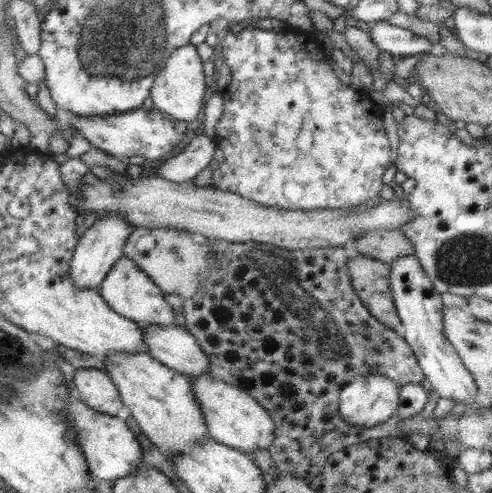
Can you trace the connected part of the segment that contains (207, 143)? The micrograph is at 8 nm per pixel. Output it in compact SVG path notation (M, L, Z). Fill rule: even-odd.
M196 133L179 154L159 164L154 175L173 182L191 182L195 174L209 164L215 147L215 140Z

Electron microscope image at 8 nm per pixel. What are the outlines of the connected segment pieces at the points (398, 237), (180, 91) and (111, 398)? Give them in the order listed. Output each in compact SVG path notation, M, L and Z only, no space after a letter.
M400 230L363 231L352 242L359 255L377 261L391 263L403 256L415 258L411 243Z
M191 44L183 46L169 58L166 62L167 66L162 70L161 74L155 79L154 86L151 89L153 106L156 109L177 118L181 122L191 123L195 120L195 116L201 110L201 102L203 102L203 92L205 92L205 84L203 84L203 72L201 72L201 62L197 58L197 52Z
M88 368L75 370L74 396L99 412L117 416L124 402L114 379L105 370Z

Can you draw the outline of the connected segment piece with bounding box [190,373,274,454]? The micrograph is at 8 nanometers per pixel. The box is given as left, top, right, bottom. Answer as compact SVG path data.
M205 373L190 376L190 381L211 439L244 451L246 454L250 454L251 451L266 450L273 440L274 426L271 417L258 402L255 402L246 392L215 380Z

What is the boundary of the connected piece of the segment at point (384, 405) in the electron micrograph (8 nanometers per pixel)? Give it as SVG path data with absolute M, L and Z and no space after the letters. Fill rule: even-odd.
M359 375L347 381L338 390L338 413L344 423L356 427L381 424L396 412L398 390L394 382L383 375Z

